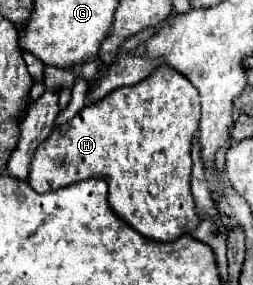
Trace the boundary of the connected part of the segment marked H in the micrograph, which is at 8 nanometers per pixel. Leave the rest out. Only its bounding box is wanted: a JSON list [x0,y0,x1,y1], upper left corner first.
[27,66,203,242]

